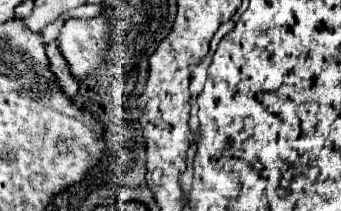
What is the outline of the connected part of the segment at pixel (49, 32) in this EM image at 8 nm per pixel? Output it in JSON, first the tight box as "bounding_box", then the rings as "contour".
{"bounding_box":[42,18,64,44],"contour":[[[58,18],[58,20],[54,20],[52,24],[48,24],[46,28],[44,28],[44,32],[42,32],[42,36],[44,36],[44,42],[48,44],[48,42],[52,42],[56,36],[58,36],[58,32],[60,32],[60,28],[64,26],[64,18]]]}

